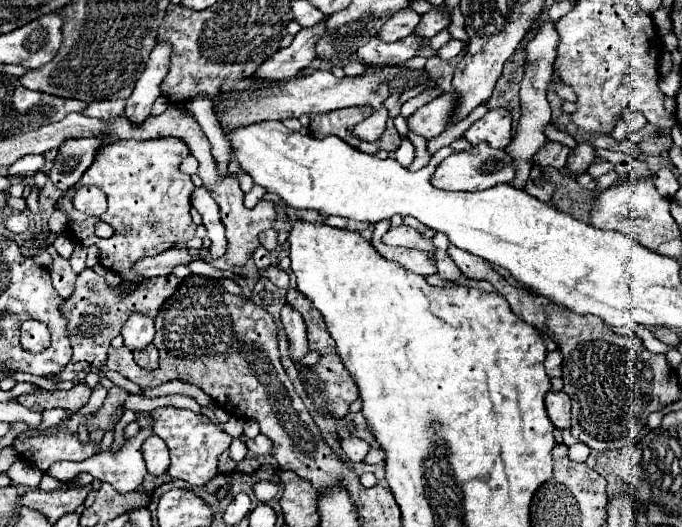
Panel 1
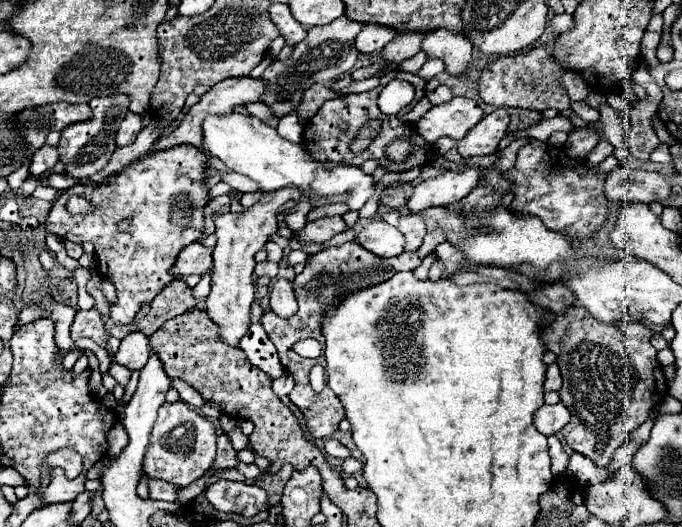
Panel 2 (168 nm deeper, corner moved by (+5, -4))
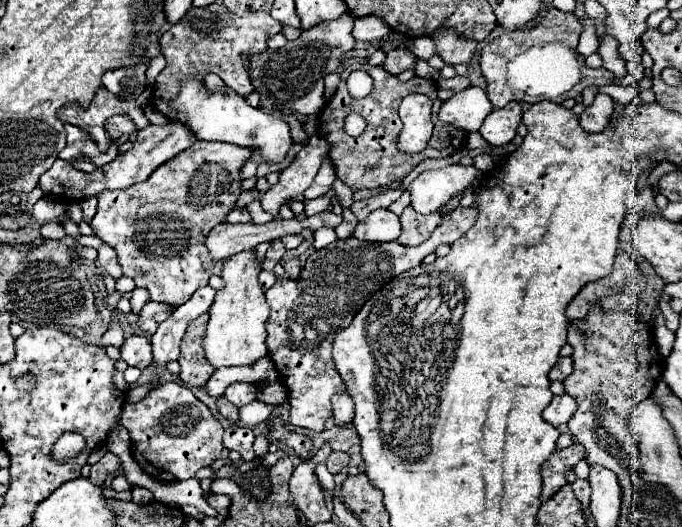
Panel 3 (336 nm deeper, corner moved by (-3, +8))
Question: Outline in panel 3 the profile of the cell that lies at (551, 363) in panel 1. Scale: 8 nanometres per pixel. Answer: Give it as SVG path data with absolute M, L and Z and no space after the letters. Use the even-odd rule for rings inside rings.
M559 358L557 364L553 366L553 370L549 372L549 378L555 382L555 380L565 380L573 370L573 362L571 358Z

